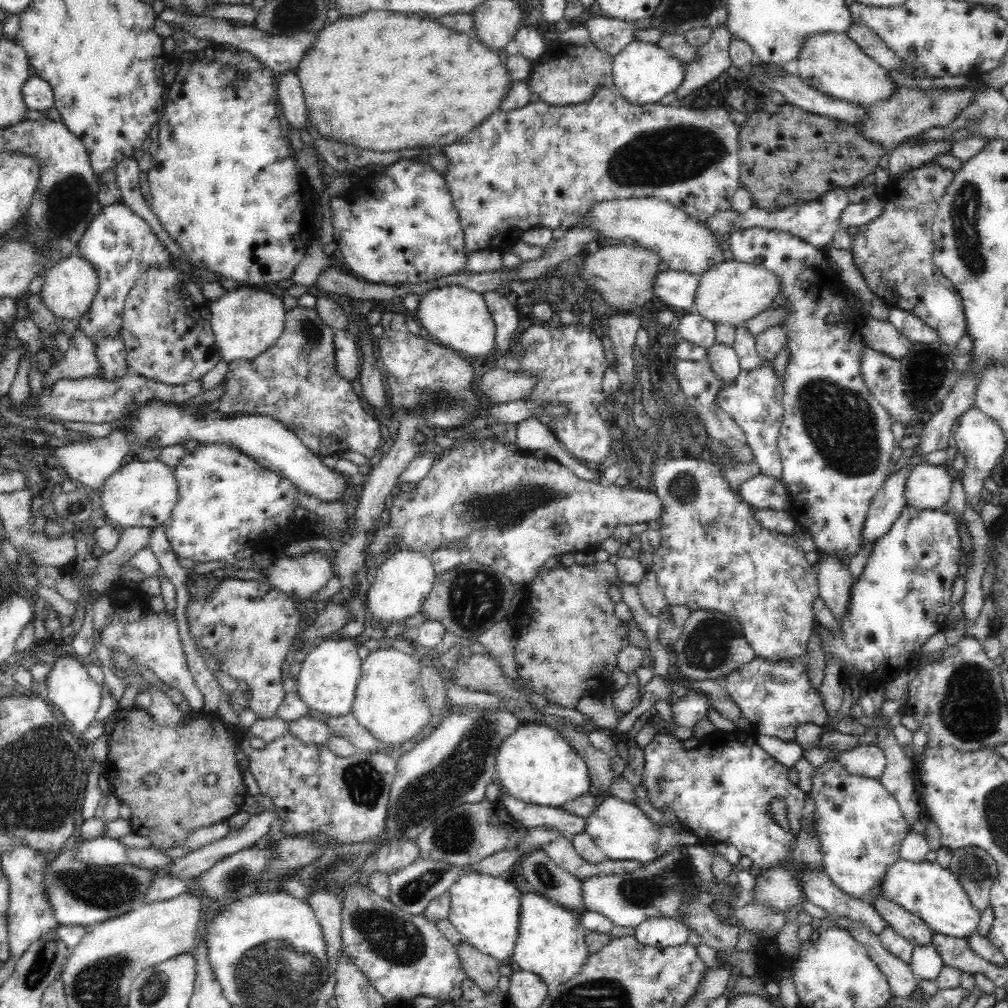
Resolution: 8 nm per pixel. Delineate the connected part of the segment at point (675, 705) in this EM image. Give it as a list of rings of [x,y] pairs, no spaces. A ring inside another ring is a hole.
[[[690,693],[684,700],[672,701],[672,721],[674,726],[693,729],[706,716],[710,705],[709,696]]]

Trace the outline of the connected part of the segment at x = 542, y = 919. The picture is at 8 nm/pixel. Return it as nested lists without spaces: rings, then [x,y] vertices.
[[[533,890],[520,896],[518,937],[515,938],[509,962],[520,971],[537,974],[548,987],[570,980],[582,968],[588,956],[585,929],[575,913]]]

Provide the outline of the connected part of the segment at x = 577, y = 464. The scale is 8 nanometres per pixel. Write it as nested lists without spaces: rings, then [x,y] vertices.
[[[534,416],[516,424],[515,443],[519,452],[545,451],[547,457],[556,459],[564,466],[571,468],[584,481],[592,481],[598,484],[605,483],[603,476],[598,476],[579,459],[564,452],[550,428]]]

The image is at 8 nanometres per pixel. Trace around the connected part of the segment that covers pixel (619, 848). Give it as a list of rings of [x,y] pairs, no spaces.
[[[613,795],[608,796],[585,818],[583,832],[592,838],[608,860],[613,861],[636,861],[645,864],[666,854],[676,844],[688,844],[690,847],[705,845],[688,830],[674,831],[671,827],[655,824],[638,806]]]

